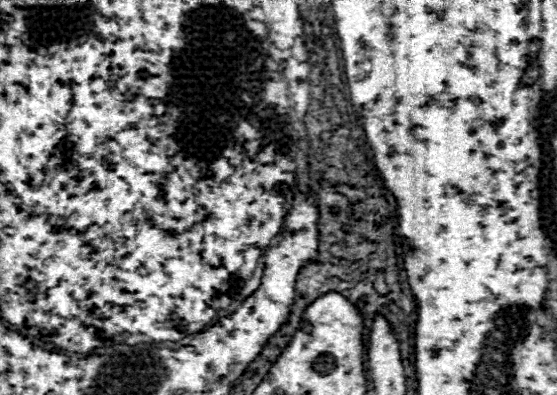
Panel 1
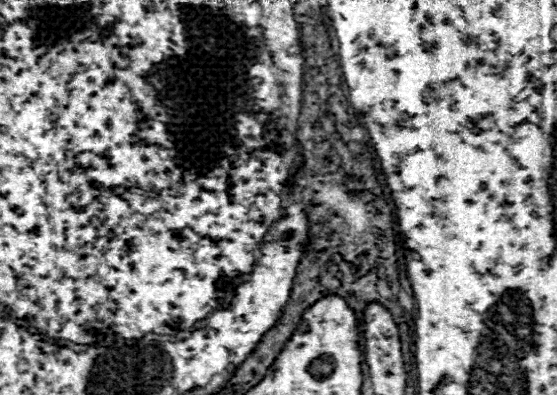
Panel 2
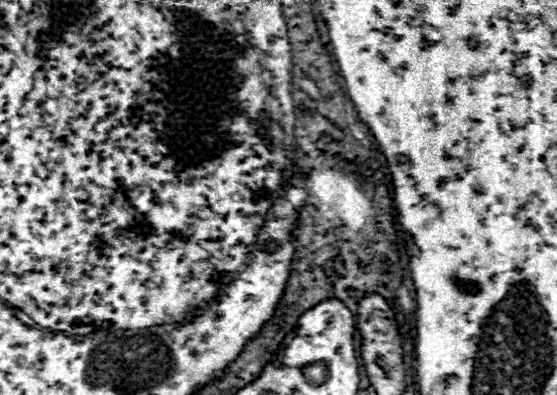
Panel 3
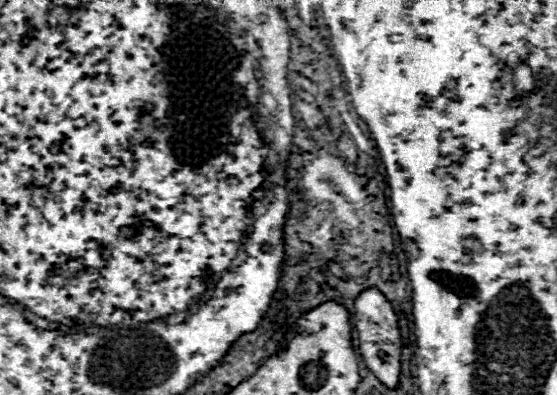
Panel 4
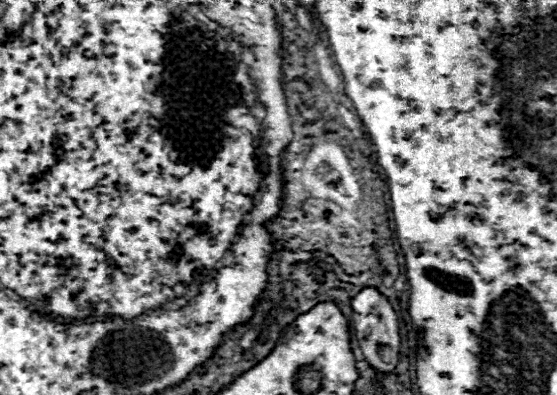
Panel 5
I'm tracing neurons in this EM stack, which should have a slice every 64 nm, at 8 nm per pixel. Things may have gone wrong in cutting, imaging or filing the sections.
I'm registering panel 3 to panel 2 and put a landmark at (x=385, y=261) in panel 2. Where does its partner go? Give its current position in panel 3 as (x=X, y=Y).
(x=387, y=260)

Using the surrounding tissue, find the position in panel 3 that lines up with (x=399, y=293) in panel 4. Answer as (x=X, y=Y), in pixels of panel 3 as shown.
(x=401, y=293)

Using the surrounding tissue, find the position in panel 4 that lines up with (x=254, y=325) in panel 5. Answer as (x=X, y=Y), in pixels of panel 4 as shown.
(x=254, y=325)

